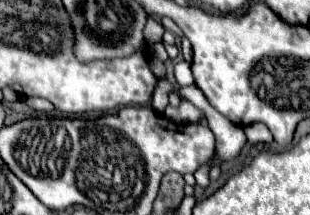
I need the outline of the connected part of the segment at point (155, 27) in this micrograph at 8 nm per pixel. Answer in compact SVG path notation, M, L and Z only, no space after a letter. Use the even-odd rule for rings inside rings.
M149 17L144 28L144 37L146 42L151 45L162 41L165 29L160 22L157 22L154 18Z

